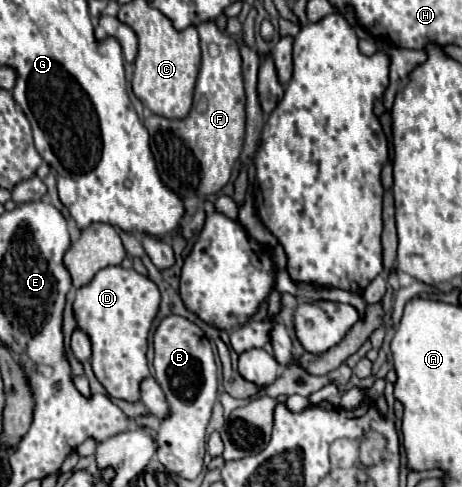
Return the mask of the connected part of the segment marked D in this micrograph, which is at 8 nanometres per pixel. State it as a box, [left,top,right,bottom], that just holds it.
[73,266,161,402]

